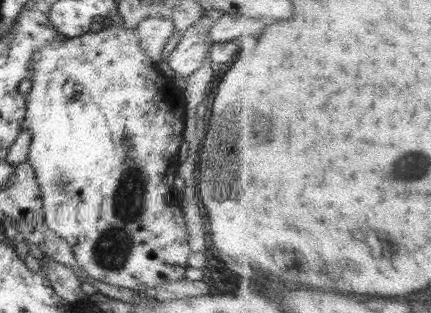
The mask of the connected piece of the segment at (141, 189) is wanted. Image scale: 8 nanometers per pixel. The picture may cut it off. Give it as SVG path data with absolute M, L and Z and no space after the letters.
M126 27L103 28L99 32L88 31L82 36L67 37L60 42L43 46L31 59L30 90L25 96L26 112L24 127L31 134L26 162L33 168L40 187L43 204L43 222L46 223L66 244L70 244L74 260L82 272L94 280L128 288L128 290L151 292L158 286L185 279L188 270L188 256L191 253L188 244L188 230L182 213L180 198L176 193L174 182L179 172L181 162L178 162L178 151L184 142L185 100L183 91L172 84L172 79L166 77L155 67L155 61L146 56L146 51L140 46L135 29Z

